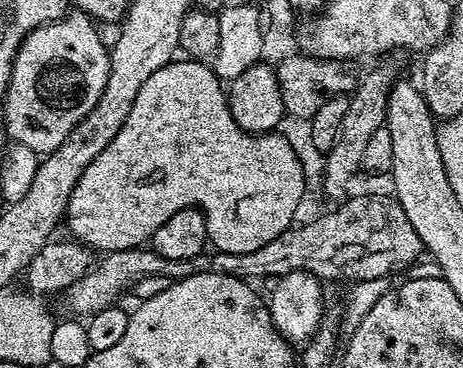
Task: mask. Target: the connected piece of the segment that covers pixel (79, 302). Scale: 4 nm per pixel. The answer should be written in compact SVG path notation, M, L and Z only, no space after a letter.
M141 246L128 248L126 251L110 252L103 255L89 270L89 272L74 281L62 294L64 304L68 311L74 316L89 316L98 310L111 307L120 292L126 291L142 277L150 275L168 275L175 277L176 270L181 269L182 264L178 261L169 261L162 258L151 248Z

